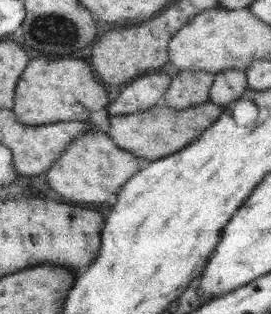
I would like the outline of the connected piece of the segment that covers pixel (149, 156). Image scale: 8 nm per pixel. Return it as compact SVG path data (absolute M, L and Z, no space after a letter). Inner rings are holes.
M207 102L188 109L174 109L162 103L141 113L109 116L109 131L106 134L118 147L150 162L183 150L197 140L221 116L223 108Z

